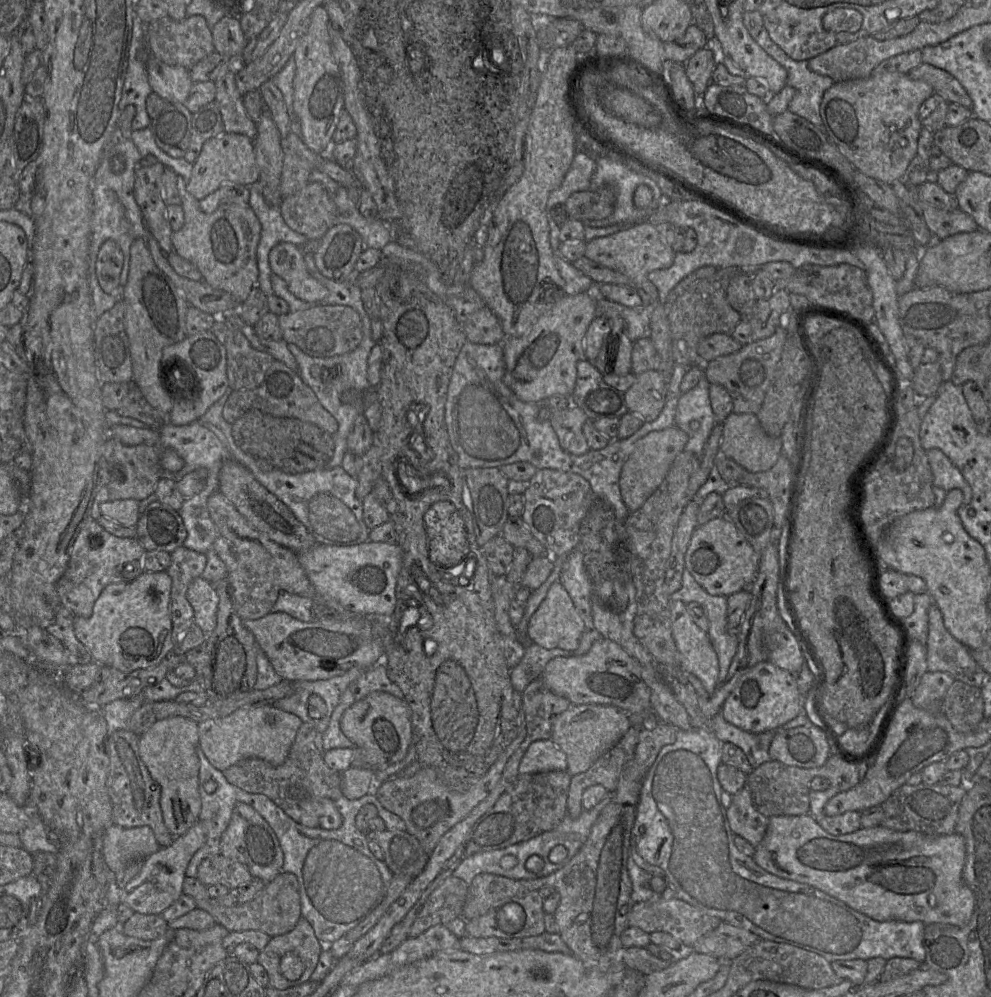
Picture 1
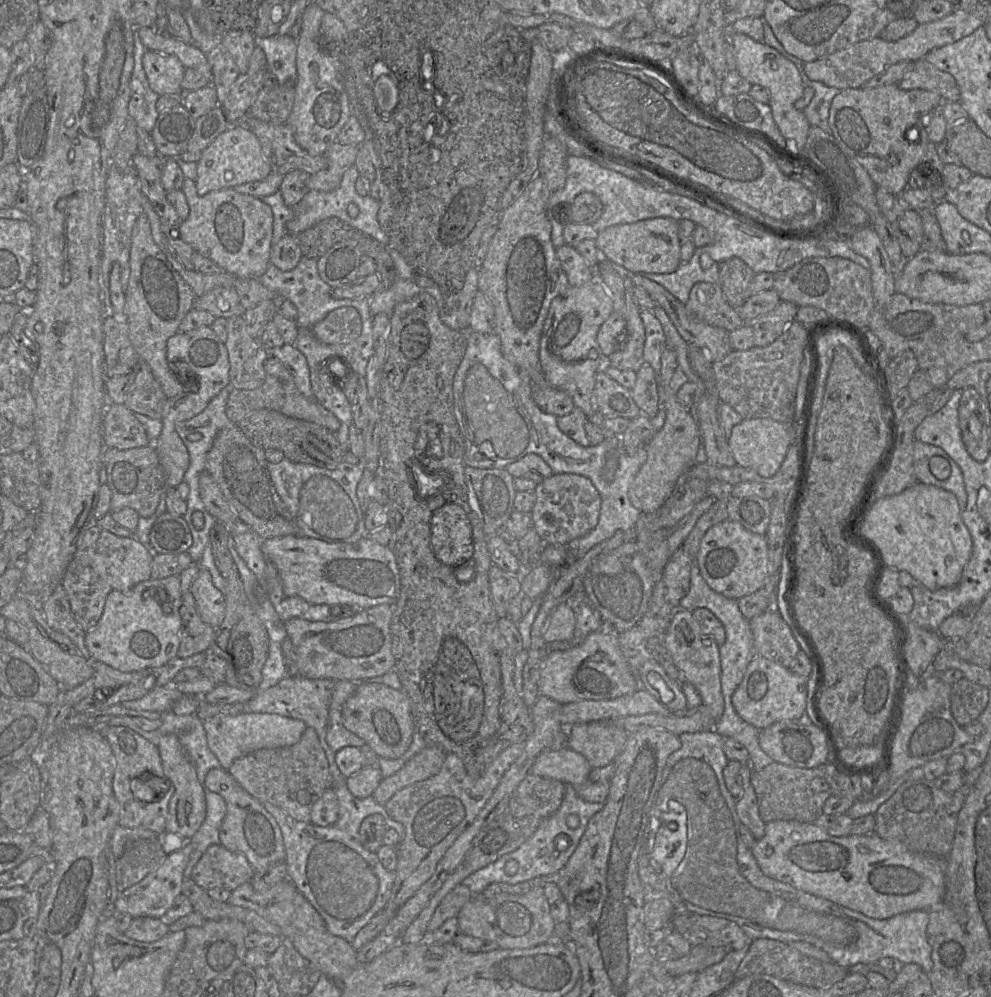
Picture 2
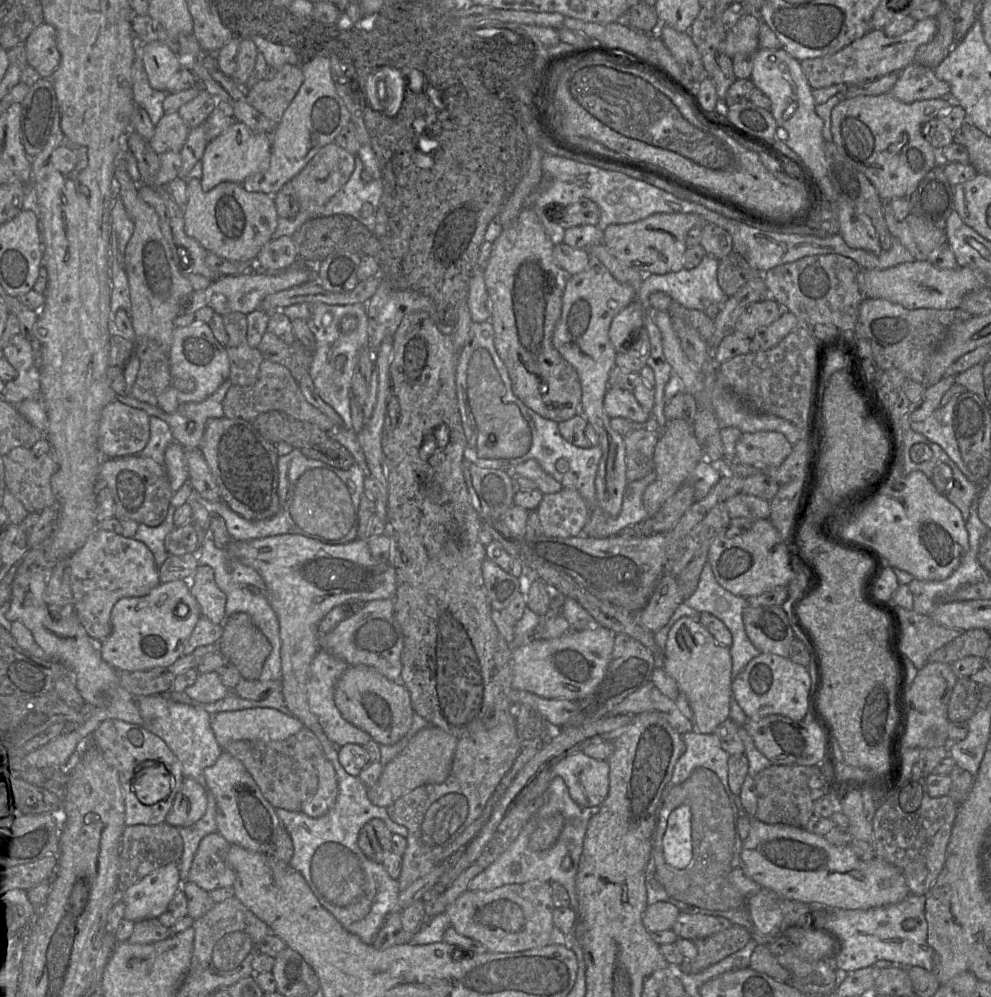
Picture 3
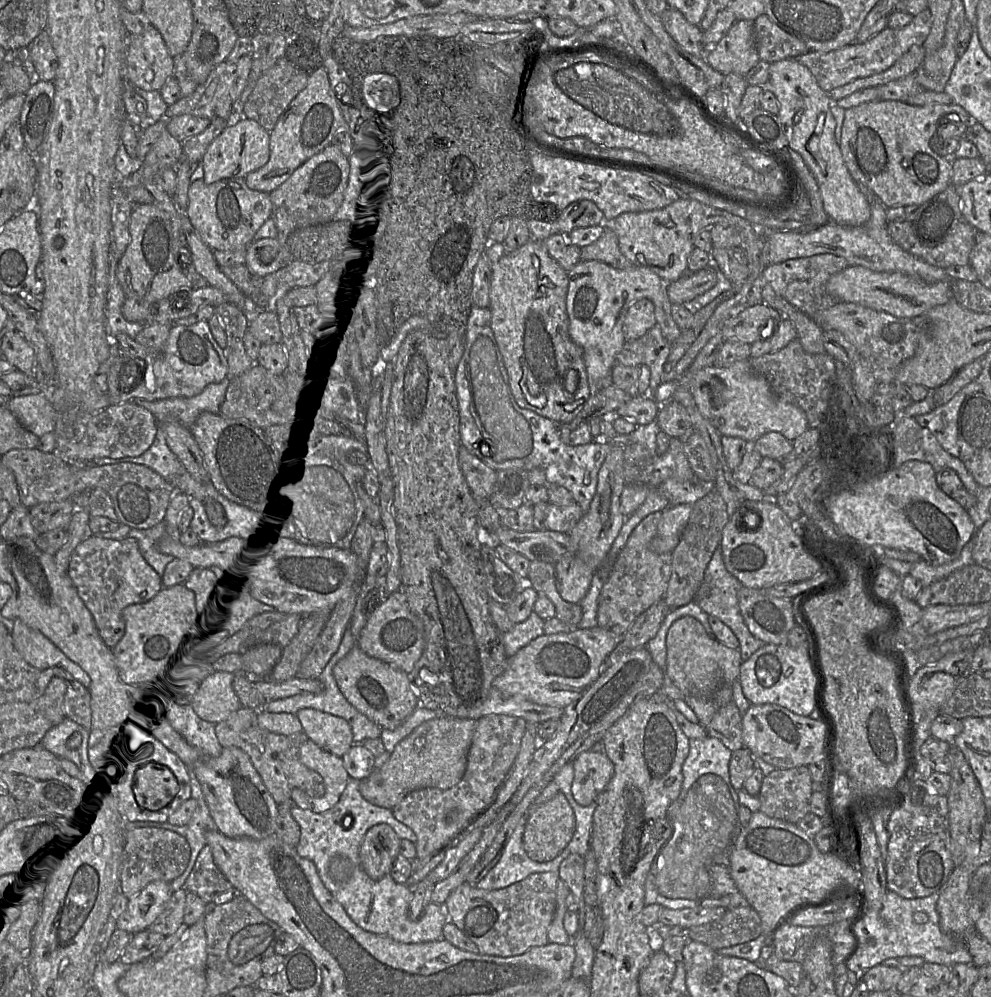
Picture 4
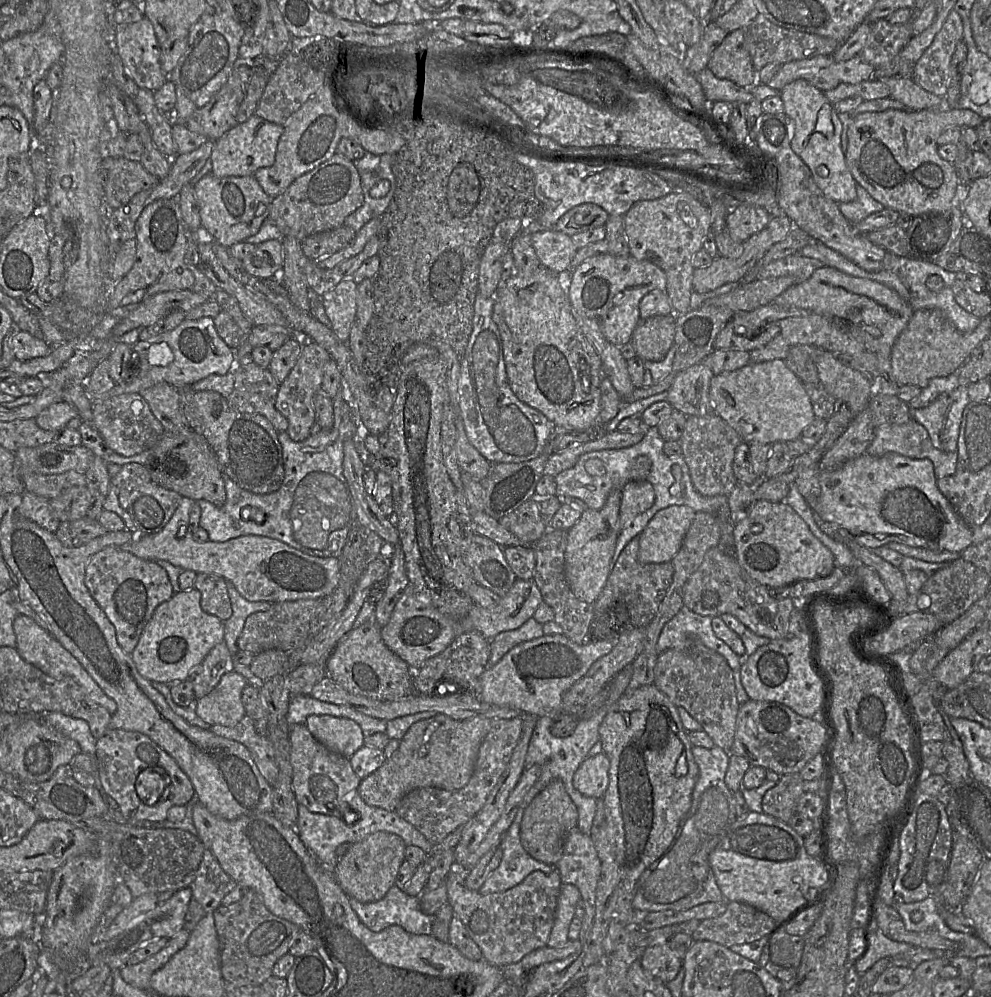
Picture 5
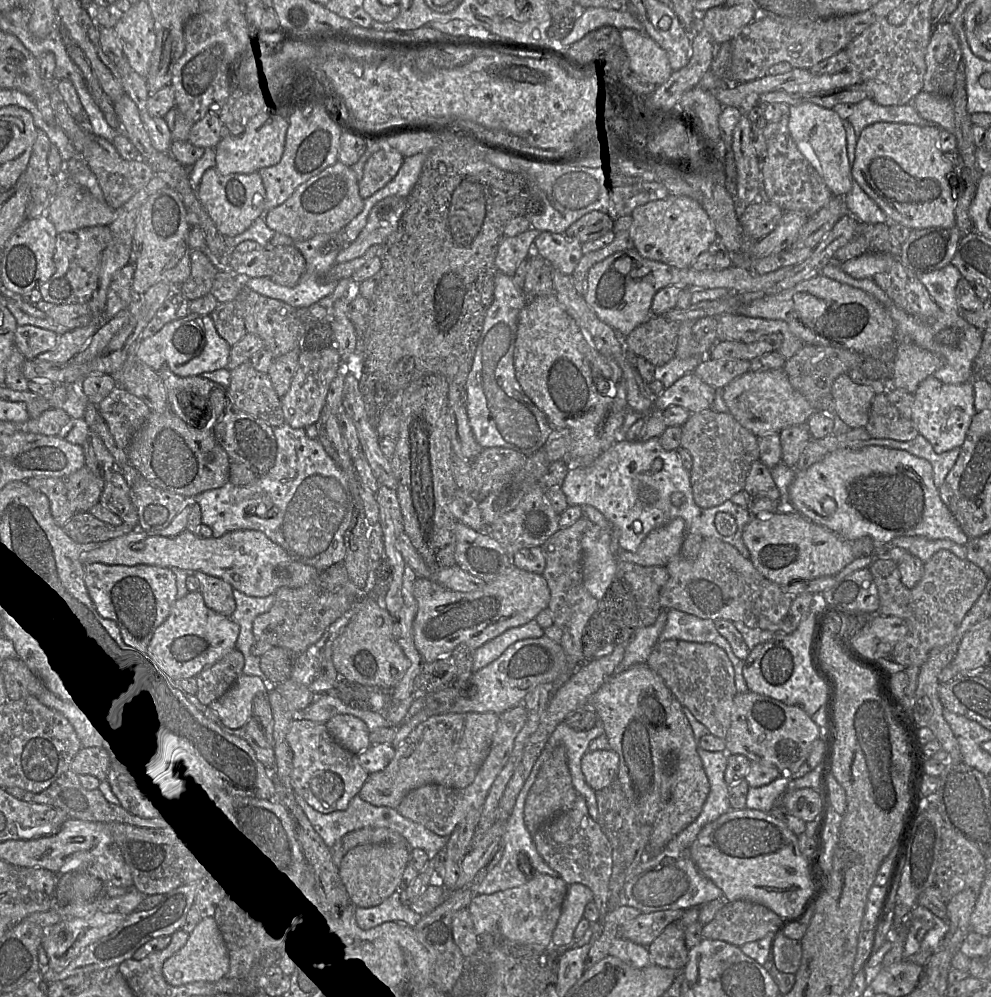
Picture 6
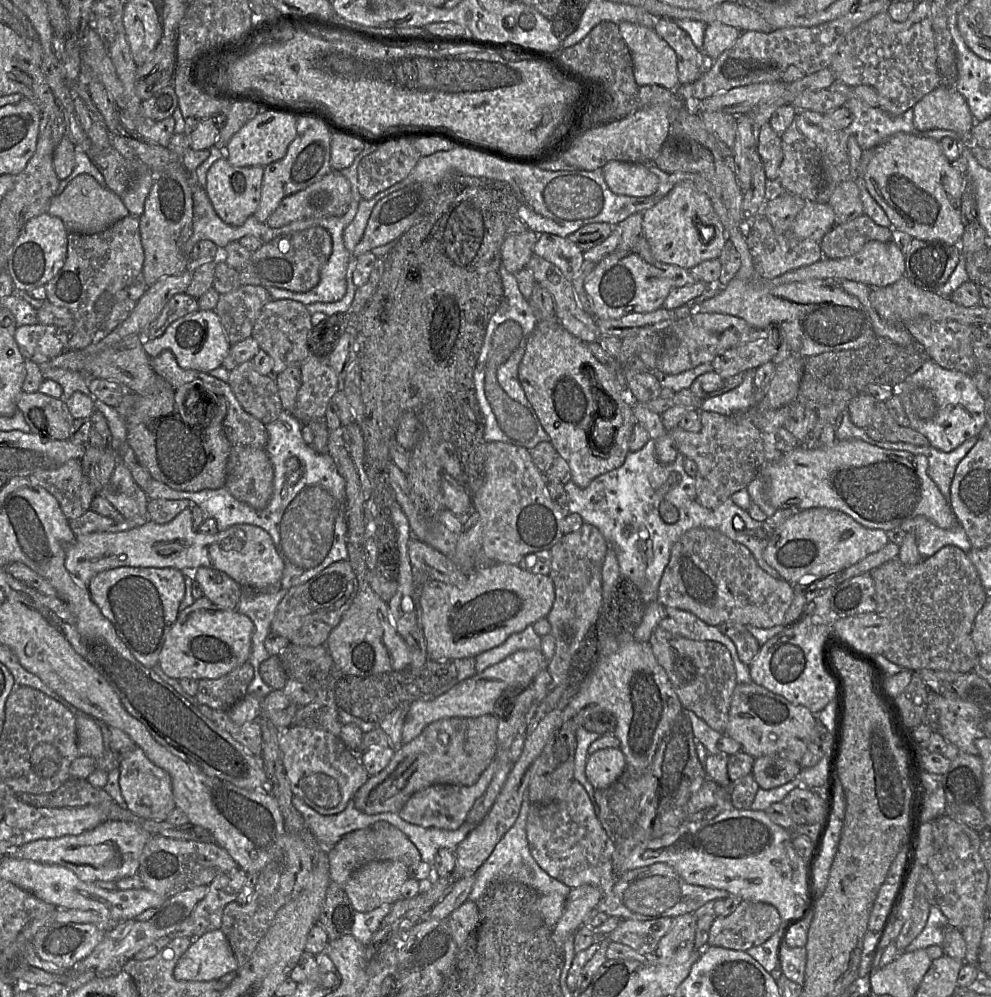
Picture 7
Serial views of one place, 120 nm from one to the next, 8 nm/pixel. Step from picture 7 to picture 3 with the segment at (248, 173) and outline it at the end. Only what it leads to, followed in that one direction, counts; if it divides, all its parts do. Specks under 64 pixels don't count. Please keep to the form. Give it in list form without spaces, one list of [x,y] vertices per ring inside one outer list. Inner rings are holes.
[[[197,178],[187,181],[186,191],[185,233],[209,253],[231,261],[255,261],[261,248],[272,240],[278,220],[273,196],[248,192],[242,184],[235,182],[223,182],[204,192]]]

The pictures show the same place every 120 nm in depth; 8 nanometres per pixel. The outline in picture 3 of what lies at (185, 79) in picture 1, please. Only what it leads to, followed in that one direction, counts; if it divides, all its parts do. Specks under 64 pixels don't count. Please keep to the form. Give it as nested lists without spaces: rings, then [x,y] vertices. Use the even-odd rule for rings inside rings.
[[[158,41],[138,46],[151,88],[166,91],[175,74],[182,68],[178,54],[168,44]]]

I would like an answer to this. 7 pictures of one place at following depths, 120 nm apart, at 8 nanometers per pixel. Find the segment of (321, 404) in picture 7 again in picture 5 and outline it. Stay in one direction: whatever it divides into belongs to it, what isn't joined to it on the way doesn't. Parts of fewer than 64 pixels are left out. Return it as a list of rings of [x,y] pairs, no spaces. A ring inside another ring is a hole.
[[[305,341],[295,366],[284,382],[280,384],[275,407],[288,420],[287,433],[295,442],[304,441],[311,435],[311,428],[316,423],[312,399],[321,390],[324,367],[331,359],[330,354],[319,344]]]

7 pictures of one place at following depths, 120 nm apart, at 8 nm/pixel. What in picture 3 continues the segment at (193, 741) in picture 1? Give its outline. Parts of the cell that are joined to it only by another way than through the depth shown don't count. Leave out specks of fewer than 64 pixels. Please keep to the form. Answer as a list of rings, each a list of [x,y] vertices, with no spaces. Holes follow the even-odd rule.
[[[183,778],[164,823],[175,828],[189,827],[204,815],[206,806],[207,789],[191,778]]]

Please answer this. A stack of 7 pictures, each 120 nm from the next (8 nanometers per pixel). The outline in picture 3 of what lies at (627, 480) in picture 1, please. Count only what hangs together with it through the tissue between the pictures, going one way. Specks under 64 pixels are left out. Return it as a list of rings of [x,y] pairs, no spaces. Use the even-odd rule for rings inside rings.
[[[683,419],[668,420],[654,449],[655,480],[645,489],[642,500],[648,516],[656,514],[663,504],[686,481],[698,462],[703,458],[701,446],[696,438],[692,423]]]

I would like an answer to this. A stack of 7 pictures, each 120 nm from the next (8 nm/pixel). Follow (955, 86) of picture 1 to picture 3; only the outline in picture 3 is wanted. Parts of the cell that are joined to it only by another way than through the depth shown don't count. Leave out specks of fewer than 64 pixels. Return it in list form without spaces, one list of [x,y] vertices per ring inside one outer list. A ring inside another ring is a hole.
[[[914,62],[899,73],[899,78],[890,93],[901,102],[913,103],[919,100],[949,97],[950,85],[938,79],[933,69]]]

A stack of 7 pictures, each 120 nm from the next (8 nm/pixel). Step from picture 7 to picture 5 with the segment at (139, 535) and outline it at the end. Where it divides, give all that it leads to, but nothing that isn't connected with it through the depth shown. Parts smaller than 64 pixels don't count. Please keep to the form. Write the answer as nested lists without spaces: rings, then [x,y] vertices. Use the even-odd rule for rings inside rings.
[[[182,497],[173,516],[160,532],[137,536],[119,547],[141,559],[164,560],[183,570],[219,575],[232,582],[240,595],[249,601],[276,603],[324,598],[337,586],[339,558],[336,557],[311,556],[277,539],[256,535],[239,536],[225,542],[195,541],[193,532],[187,530],[194,502]]]

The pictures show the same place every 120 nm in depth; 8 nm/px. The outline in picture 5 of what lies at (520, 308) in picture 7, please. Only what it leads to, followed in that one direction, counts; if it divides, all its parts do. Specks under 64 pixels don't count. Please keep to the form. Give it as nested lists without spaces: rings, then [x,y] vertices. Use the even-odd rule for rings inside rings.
[[[479,293],[474,303],[473,330],[460,363],[458,413],[469,442],[491,464],[525,462],[543,452],[554,425],[543,413],[519,400],[509,385],[501,335],[492,318],[494,303],[494,296],[483,297]]]

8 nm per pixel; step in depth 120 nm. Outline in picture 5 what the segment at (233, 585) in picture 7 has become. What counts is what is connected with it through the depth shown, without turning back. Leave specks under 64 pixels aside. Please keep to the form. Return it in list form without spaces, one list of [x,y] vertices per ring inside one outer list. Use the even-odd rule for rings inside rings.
[[[197,573],[194,585],[201,593],[200,606],[208,614],[226,621],[232,615],[232,606],[226,580],[213,573]]]

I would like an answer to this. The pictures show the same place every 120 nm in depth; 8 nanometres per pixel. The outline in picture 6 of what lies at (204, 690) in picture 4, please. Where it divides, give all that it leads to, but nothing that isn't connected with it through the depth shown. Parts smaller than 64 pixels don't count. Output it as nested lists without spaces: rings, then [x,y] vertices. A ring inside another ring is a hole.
[[[242,674],[222,697],[208,707],[227,728],[239,729],[252,718],[254,698],[267,692],[268,689],[260,678]]]

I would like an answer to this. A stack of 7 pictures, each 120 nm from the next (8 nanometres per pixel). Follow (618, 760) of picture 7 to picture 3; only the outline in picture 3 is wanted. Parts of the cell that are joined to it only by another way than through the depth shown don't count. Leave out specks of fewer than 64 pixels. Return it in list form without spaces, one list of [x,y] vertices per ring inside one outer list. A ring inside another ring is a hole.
[[[575,749],[549,767],[564,780],[570,797],[583,807],[600,807],[609,793],[608,761],[594,759]]]

